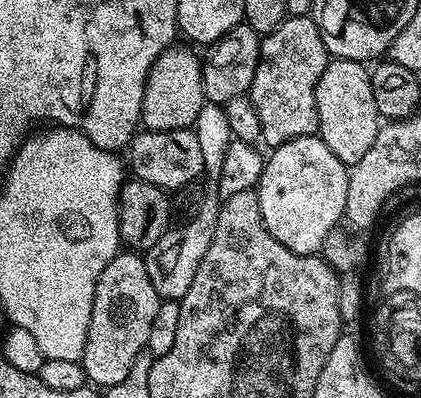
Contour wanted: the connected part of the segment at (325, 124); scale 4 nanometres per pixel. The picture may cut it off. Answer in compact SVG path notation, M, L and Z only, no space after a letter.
M332 58L316 85L316 111L320 125L318 137L345 164L355 164L370 152L382 119L374 104L374 88L369 67L363 62Z

